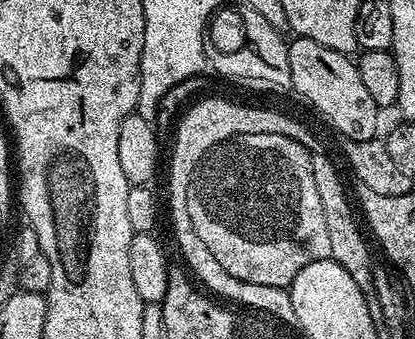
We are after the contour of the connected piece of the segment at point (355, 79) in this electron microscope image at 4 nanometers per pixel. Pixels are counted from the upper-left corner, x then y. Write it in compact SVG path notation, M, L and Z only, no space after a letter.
M291 38L288 43L288 69L292 69L290 86L293 94L298 94L306 103L311 103L336 130L342 134L343 140L368 141L375 138L378 132L378 115L380 108L372 101L364 81L360 81L357 62L351 56L336 53L336 49L328 49L311 39Z

